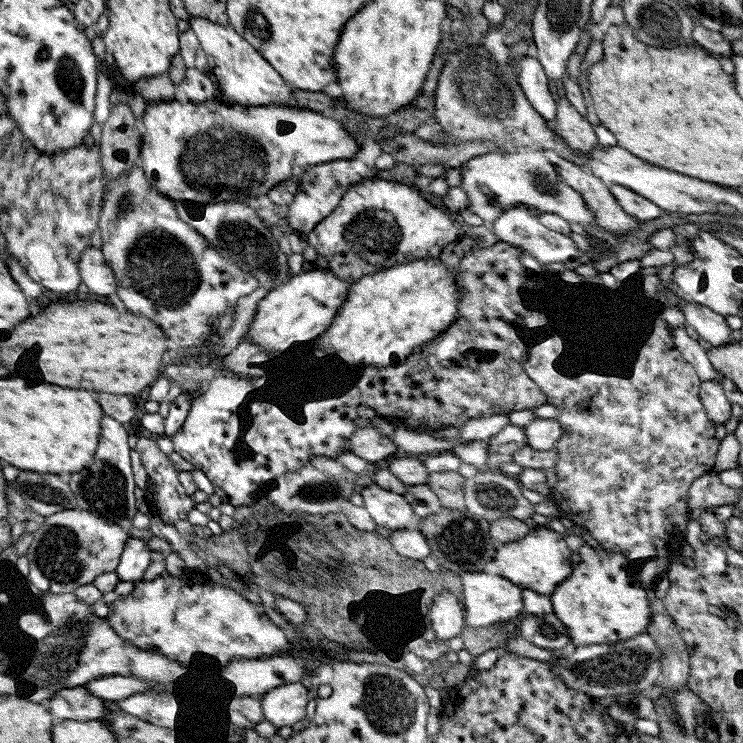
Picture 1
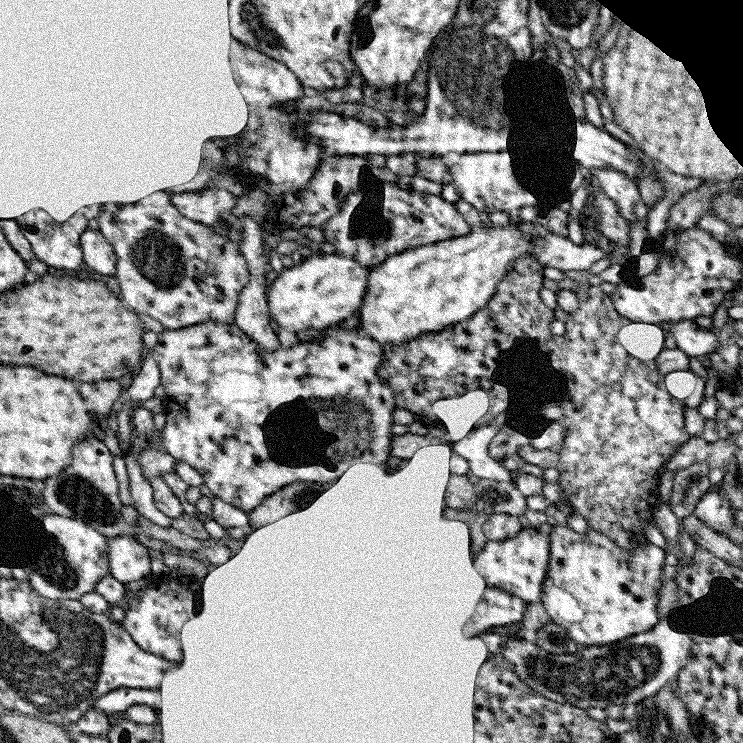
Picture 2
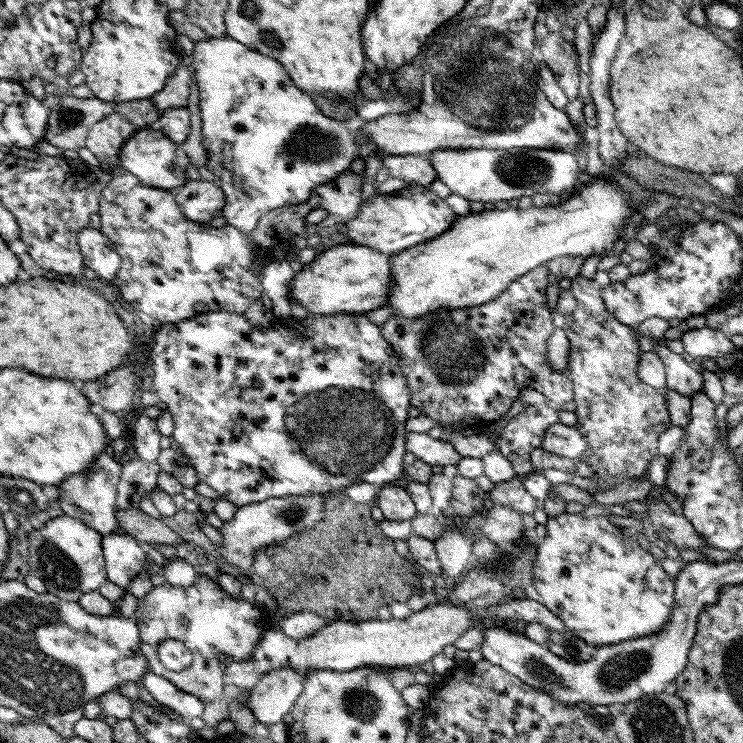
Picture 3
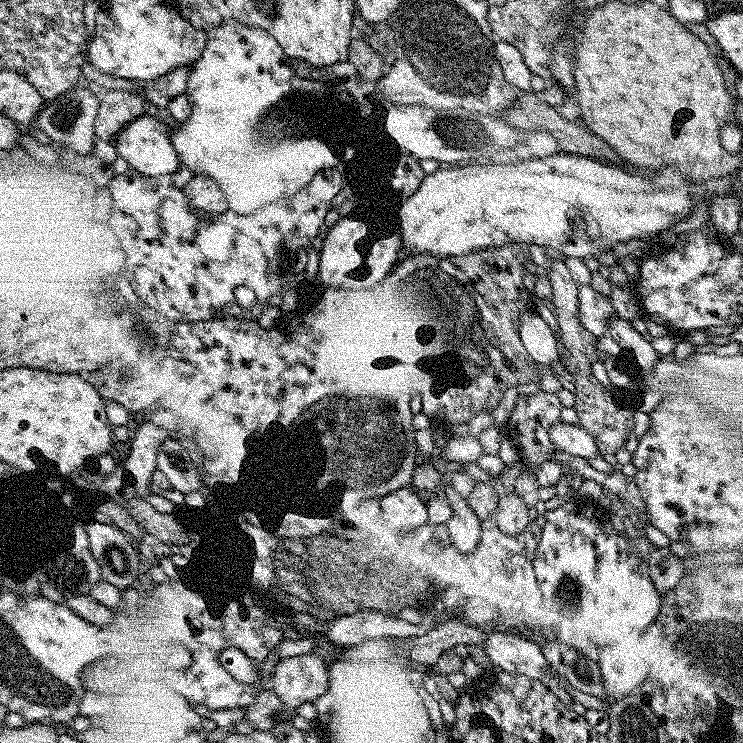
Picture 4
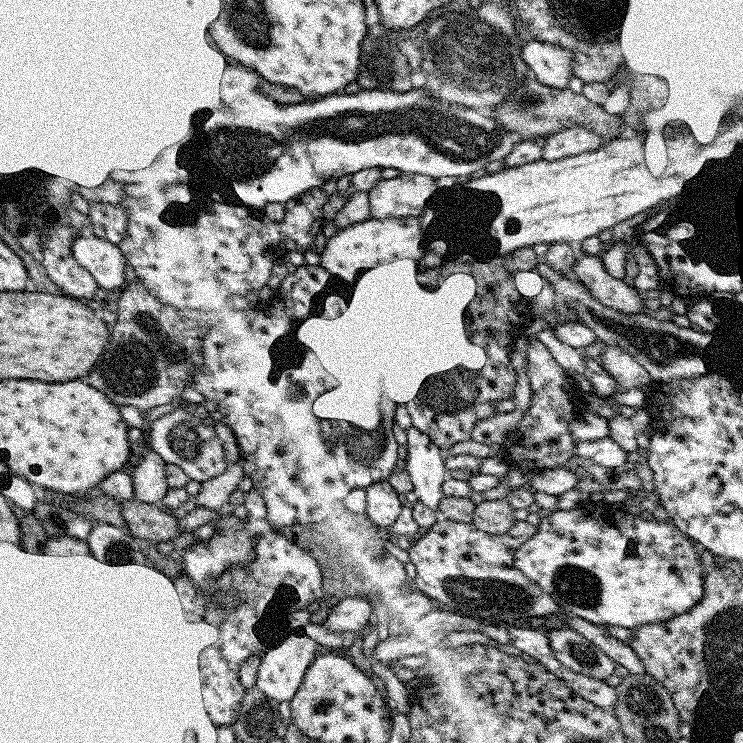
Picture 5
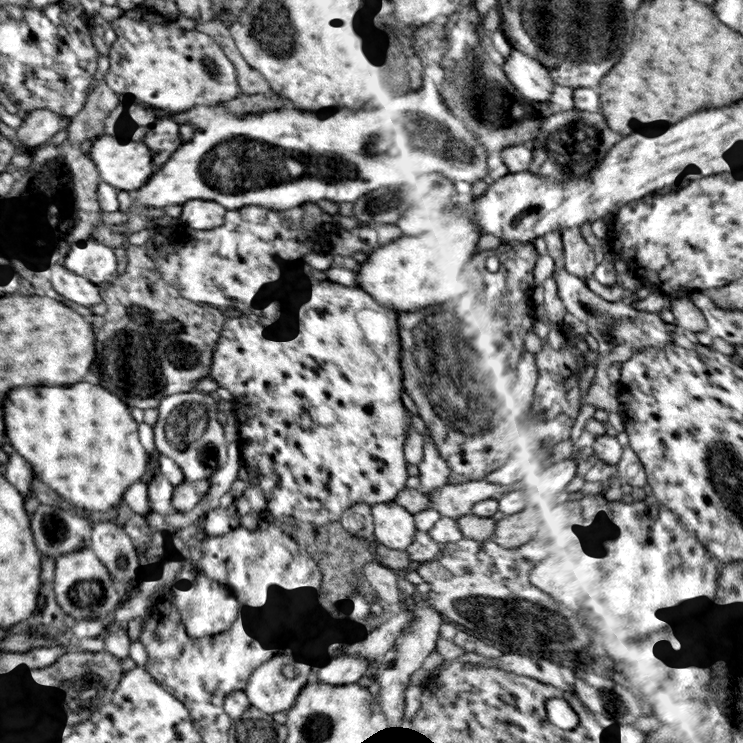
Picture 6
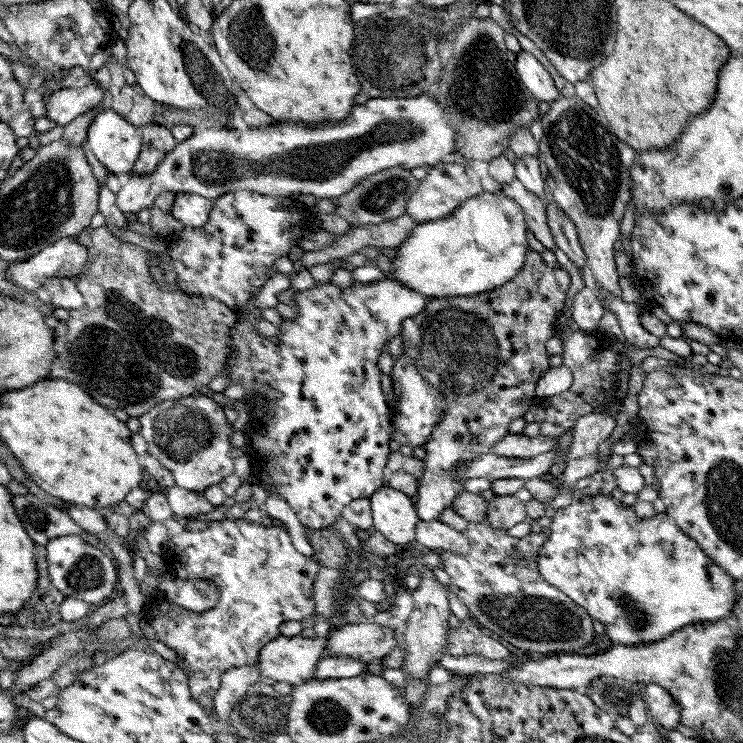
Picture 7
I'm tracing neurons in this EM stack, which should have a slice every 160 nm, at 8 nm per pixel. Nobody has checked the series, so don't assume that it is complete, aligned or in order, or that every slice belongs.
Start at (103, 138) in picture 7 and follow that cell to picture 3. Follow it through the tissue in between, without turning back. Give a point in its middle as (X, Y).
(152, 155)

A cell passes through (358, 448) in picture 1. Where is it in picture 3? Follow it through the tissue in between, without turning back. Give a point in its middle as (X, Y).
(434, 452)

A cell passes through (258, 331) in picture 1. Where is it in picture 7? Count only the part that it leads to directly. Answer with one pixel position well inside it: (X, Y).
(489, 242)

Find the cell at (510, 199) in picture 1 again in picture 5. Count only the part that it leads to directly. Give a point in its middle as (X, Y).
(242, 149)

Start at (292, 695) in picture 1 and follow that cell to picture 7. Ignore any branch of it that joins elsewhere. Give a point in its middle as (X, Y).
(285, 659)

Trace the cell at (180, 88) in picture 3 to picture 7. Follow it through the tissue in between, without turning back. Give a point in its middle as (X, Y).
(157, 143)

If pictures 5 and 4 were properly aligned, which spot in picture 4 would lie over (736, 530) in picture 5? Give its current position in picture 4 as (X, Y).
(699, 528)

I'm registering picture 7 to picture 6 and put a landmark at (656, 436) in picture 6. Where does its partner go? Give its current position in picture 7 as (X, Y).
(673, 468)

